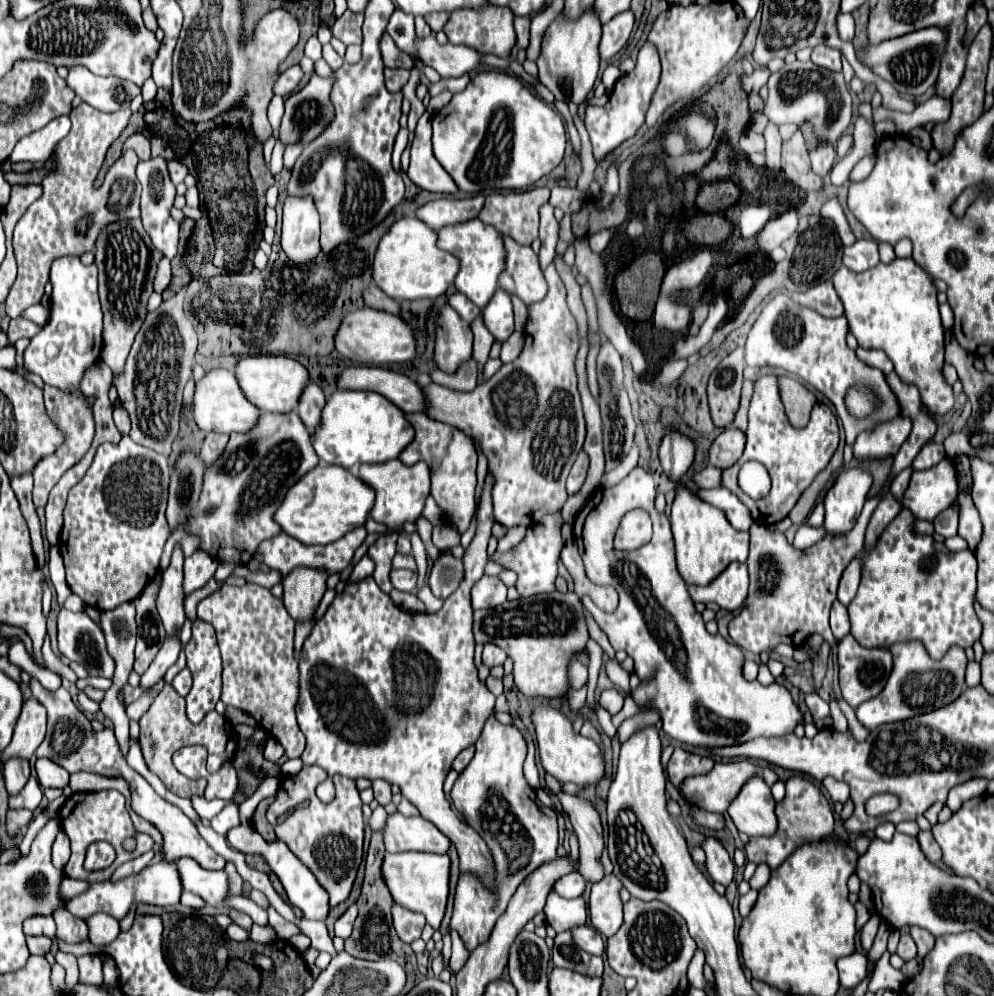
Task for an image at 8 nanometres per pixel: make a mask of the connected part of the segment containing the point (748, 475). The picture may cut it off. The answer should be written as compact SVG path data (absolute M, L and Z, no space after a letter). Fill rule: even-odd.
M758 461L744 463L740 473L738 473L738 487L750 497L762 499L764 495L768 495L770 477L768 477L766 467L762 463L758 463Z

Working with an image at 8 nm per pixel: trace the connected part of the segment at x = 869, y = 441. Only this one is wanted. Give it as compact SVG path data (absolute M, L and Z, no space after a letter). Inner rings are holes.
M900 415L892 421L880 423L874 431L860 433L854 443L854 455L856 457L876 457L876 459L896 455L900 445L910 435L910 427L912 427L912 421Z

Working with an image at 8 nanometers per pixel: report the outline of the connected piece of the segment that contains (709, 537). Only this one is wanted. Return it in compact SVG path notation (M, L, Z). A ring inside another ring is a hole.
M684 485L676 489L676 499L670 509L670 527L678 573L686 585L710 585L732 561L746 563L748 559L748 533L730 527L720 509L702 503L696 493L688 491Z

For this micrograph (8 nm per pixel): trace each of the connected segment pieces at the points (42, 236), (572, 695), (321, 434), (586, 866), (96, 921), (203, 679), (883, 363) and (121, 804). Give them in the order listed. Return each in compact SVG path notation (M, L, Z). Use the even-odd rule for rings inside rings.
M80 103L78 107L70 111L72 129L62 141L56 143L52 151L54 169L40 183L42 195L26 209L26 213L20 217L14 229L14 253L16 253L16 263L18 263L18 277L4 303L8 317L16 319L26 307L40 303L40 297L44 295L44 285L48 283L50 265L54 259L64 257L64 255L82 255L86 251L94 251L96 239L106 225L120 221L122 217L132 219L140 215L138 179L134 175L138 155L132 149L128 149L126 155L122 155L112 165L100 189L92 187L100 171L100 163L104 161L104 153L120 137L120 133L128 127L128 119L130 119L130 109L122 109L116 113L102 113L86 103ZM124 187L126 187L126 201L116 197L116 193L120 193L120 189ZM112 191L114 191L114 207L112 207ZM88 213L94 215L94 225L90 227L86 235L80 235L76 233L74 225L80 217Z
M587 684L578 690L570 689L568 693L568 701L572 710L579 710L586 701Z
M336 391L322 409L320 425L316 427L312 435L312 447L316 455L328 463L328 465L340 465L340 467L354 467L360 463L386 463L400 455L400 451L414 439L414 429L404 419L404 413L394 407L386 397L374 393L374 391Z
M546 775L548 787L558 795L564 811L568 813L574 831L580 841L580 865L578 871L584 875L586 881L596 883L598 879L604 877L602 865L600 865L600 853L604 849L604 839L602 839L602 825L596 809L574 795L566 795L560 791L560 783L554 781L554 777Z
M98 913L98 915L92 915L86 923L90 927L90 943L94 947L110 945L118 937L118 933L120 933L118 921L114 917L110 917L110 915Z
M196 619L192 623L192 637L184 645L188 669L192 671L192 689L186 695L186 705L188 705L188 719L192 723L200 723L208 711L215 709L218 699L220 699L220 689L222 689L222 661L220 661L220 651L216 645L216 633L214 627L206 625L204 621Z
M858 347L858 349L856 349L856 355L858 355L866 365L880 369L884 375L888 375L888 373L894 369L894 367L892 367L892 361L888 358L888 355L882 353L882 351L870 351L870 349Z
M104 789L104 791L94 791L94 793L72 793L64 805L60 807L58 811L60 815L60 825L62 825L62 831L70 837L70 849L72 849L72 855L70 855L70 861L68 865L64 867L64 873L72 879L84 879L84 881L102 881L100 876L105 876L105 881L109 880L114 873L114 869L118 865L122 865L124 861L130 861L134 857L140 857L142 853L150 851L154 847L154 841L150 835L146 833L136 833L134 827L132 827L132 821L130 821L130 815L128 815L128 809L126 809L126 797L114 789ZM126 837L136 837L138 845L136 845L136 851L134 853L128 853L122 849L122 841ZM94 841L108 841L114 851L116 851L116 859L110 867L106 869L100 869L100 871L94 871L94 873L86 873L82 863L84 863L84 853L86 853L86 847Z

